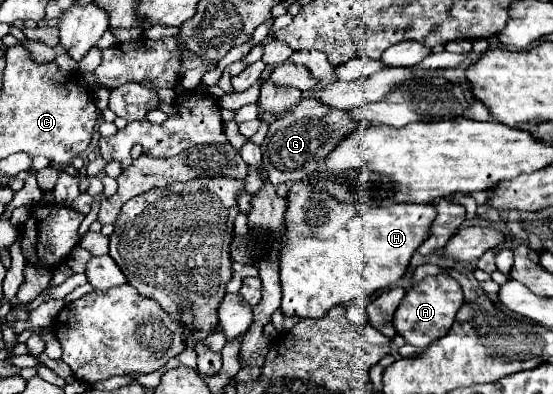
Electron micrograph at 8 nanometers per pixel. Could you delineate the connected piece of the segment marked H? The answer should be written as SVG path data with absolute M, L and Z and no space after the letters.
M307 181L293 183L287 195L285 209L285 241L281 245L281 311L297 317L323 317L331 307L343 305L355 297L369 297L373 291L387 289L399 281L409 265L411 255L427 239L429 225L437 215L433 203L393 203L393 205L363 205L339 203L325 191L317 191Z

